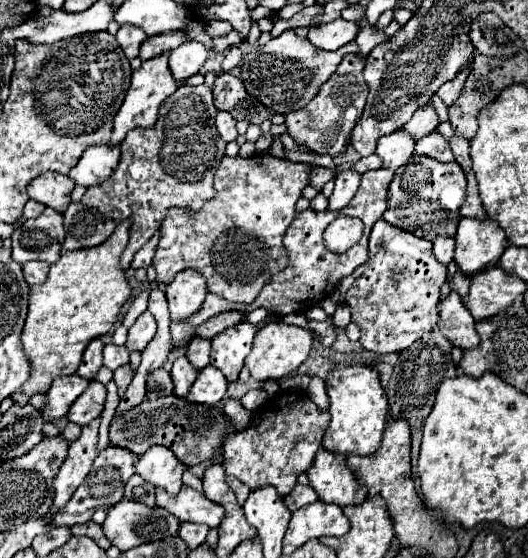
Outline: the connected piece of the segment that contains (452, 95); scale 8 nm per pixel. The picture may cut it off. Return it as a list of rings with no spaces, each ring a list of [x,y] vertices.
[[[463,69],[461,73],[457,73],[457,77],[455,77],[453,81],[449,81],[449,83],[441,85],[441,89],[437,91],[439,99],[441,99],[441,101],[443,101],[447,107],[449,107],[449,105],[453,105],[453,103],[457,101],[459,93],[461,93],[461,89],[463,89],[463,83],[465,83],[467,73],[469,73],[469,69]]]

